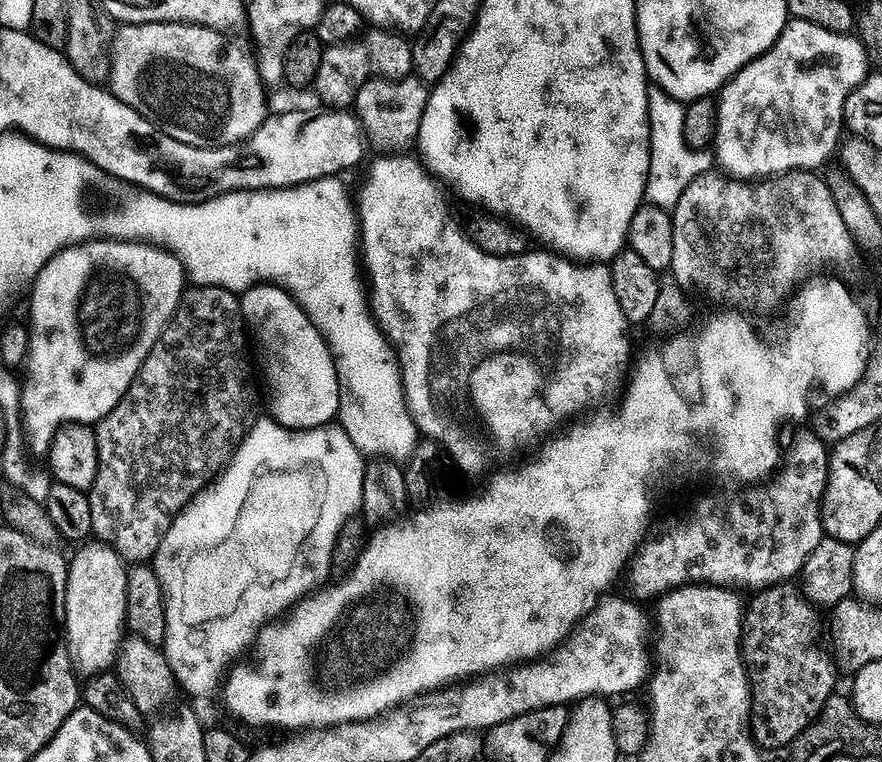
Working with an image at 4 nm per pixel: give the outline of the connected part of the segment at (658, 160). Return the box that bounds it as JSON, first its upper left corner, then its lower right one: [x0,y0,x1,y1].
[646,90,714,210]

